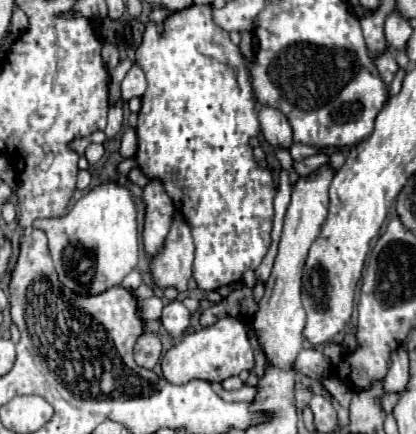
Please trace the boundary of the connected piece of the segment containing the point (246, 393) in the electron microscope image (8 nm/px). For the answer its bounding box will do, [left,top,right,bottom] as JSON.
[212,383,258,401]

